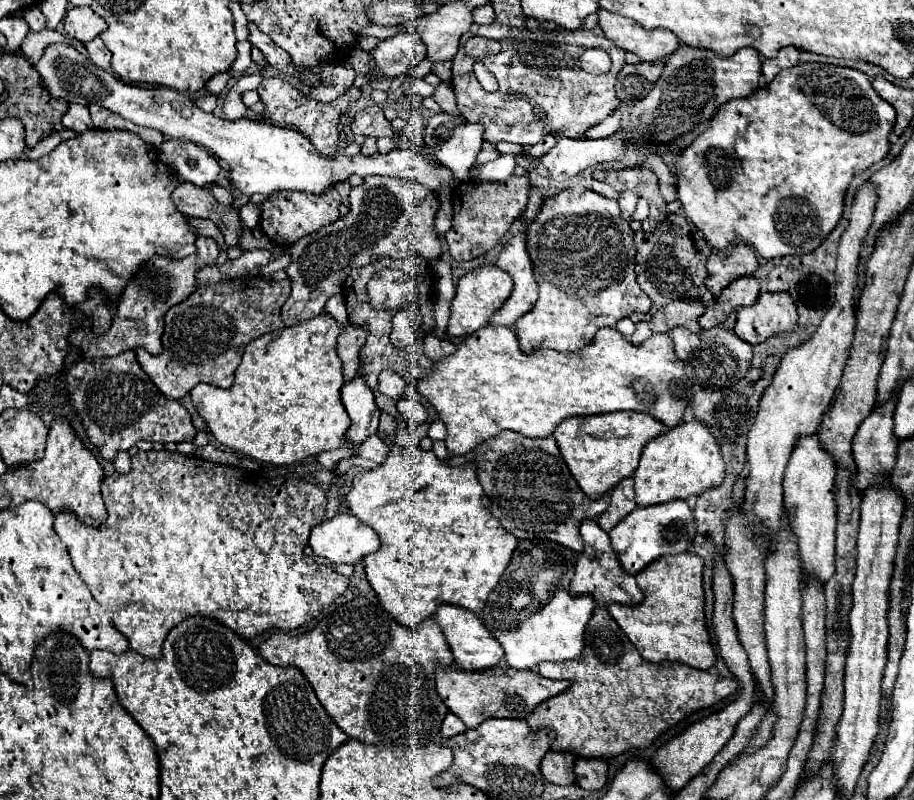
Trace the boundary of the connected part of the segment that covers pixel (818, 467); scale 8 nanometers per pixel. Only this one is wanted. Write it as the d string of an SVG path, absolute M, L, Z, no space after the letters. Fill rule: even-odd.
M812 432L798 438L790 454L790 462L784 474L784 510L790 516L792 530L798 536L800 558L804 574L816 574L822 582L828 582L834 574L834 542L836 542L836 460L822 448L820 434Z

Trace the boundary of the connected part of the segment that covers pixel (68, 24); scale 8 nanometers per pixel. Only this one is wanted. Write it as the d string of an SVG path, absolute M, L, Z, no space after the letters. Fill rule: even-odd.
M72 6L64 16L64 30L78 42L90 42L106 30L106 22L88 6Z

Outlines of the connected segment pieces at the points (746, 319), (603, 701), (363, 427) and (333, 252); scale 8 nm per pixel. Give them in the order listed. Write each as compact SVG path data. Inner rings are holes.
M762 292L752 306L738 308L734 332L750 342L764 342L764 338L788 332L796 326L796 304L786 292Z
M606 608L594 610L586 626L584 650L578 658L540 662L538 672L546 678L570 681L572 686L564 692L570 701L538 704L526 720L528 726L554 730L554 752L574 752L584 758L606 760L652 744L686 714L724 700L738 686L732 678L722 678L720 674L696 670L680 662L652 664L644 660Z
M356 370L352 380L346 380L342 386L342 404L352 420L348 438L354 444L360 444L370 434L378 432L380 410L374 402L372 388L366 384L364 374Z
M366 176L358 188L350 190L348 200L350 212L346 216L340 216L336 222L322 226L290 246L292 262L286 274L292 280L292 294L282 306L286 326L320 314L326 300L332 294L340 294L340 286L352 268L386 256L406 258L418 254L426 260L434 260L442 254L440 236L434 230L438 200L426 186L390 176Z

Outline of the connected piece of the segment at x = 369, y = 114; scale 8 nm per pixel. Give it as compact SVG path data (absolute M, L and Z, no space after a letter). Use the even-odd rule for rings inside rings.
M368 106L364 110L360 110L352 124L350 130L354 134L362 134L362 136L392 136L396 138L396 130L392 128L392 124L384 118L384 112L380 106Z

